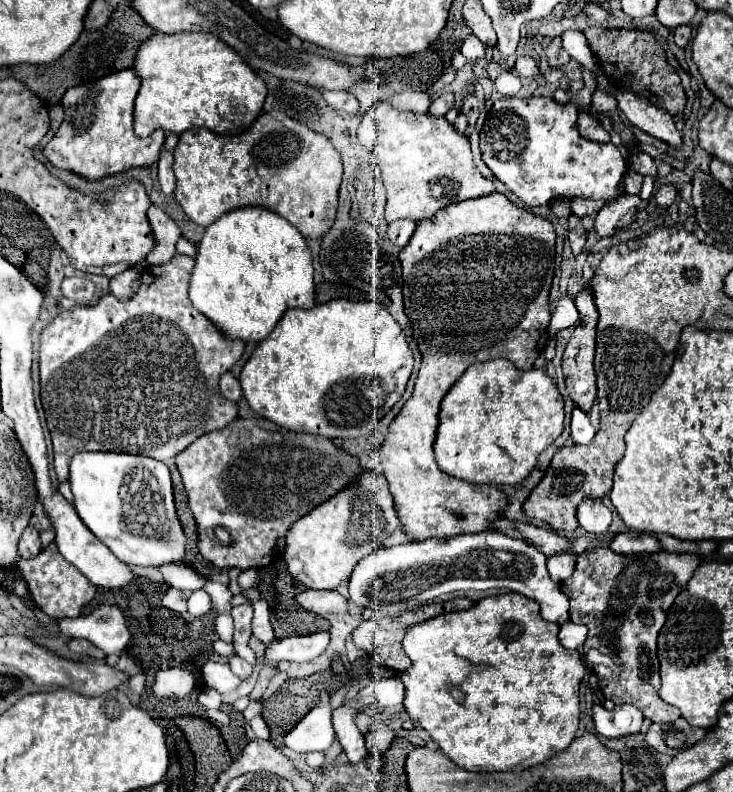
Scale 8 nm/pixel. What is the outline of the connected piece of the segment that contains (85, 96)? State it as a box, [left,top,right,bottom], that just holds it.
[44,68,164,180]

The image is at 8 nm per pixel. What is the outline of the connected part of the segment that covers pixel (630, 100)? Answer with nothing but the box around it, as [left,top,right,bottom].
[616,90,682,148]

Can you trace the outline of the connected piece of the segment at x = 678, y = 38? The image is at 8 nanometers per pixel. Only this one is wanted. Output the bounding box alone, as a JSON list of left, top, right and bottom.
[672,26,692,48]

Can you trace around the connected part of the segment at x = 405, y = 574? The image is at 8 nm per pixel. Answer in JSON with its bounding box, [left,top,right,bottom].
[348,530,568,624]

